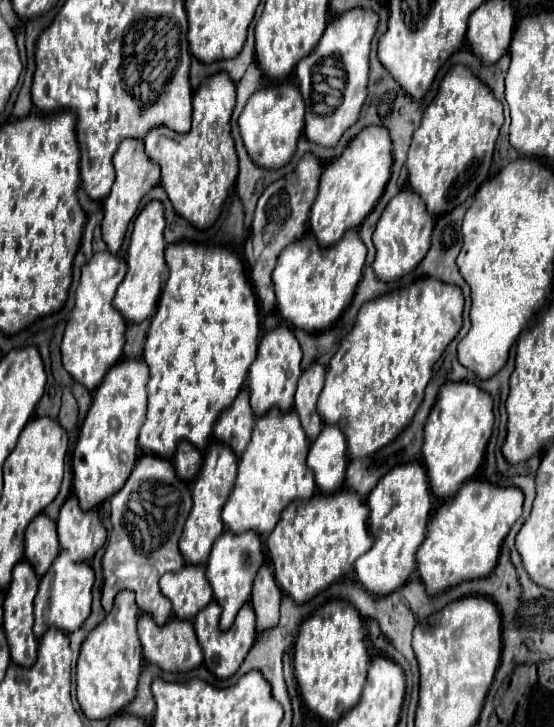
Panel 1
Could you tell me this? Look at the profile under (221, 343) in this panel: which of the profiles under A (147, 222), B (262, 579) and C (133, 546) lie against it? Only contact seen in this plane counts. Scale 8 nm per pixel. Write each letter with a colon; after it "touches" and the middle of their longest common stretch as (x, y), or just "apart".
A: touches (164, 281)
B: apart
C: touches (158, 456)

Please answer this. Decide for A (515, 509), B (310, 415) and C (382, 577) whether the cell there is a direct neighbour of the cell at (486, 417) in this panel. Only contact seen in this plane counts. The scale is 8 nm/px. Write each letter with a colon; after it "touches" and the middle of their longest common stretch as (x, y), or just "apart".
A: touches (459, 488)
B: apart
C: touches (427, 478)

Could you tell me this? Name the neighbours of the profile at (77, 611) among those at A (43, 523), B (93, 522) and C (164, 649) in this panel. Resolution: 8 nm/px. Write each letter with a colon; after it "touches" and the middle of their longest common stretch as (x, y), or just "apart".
A: touches (51, 564)
B: touches (72, 559)
C: apart

